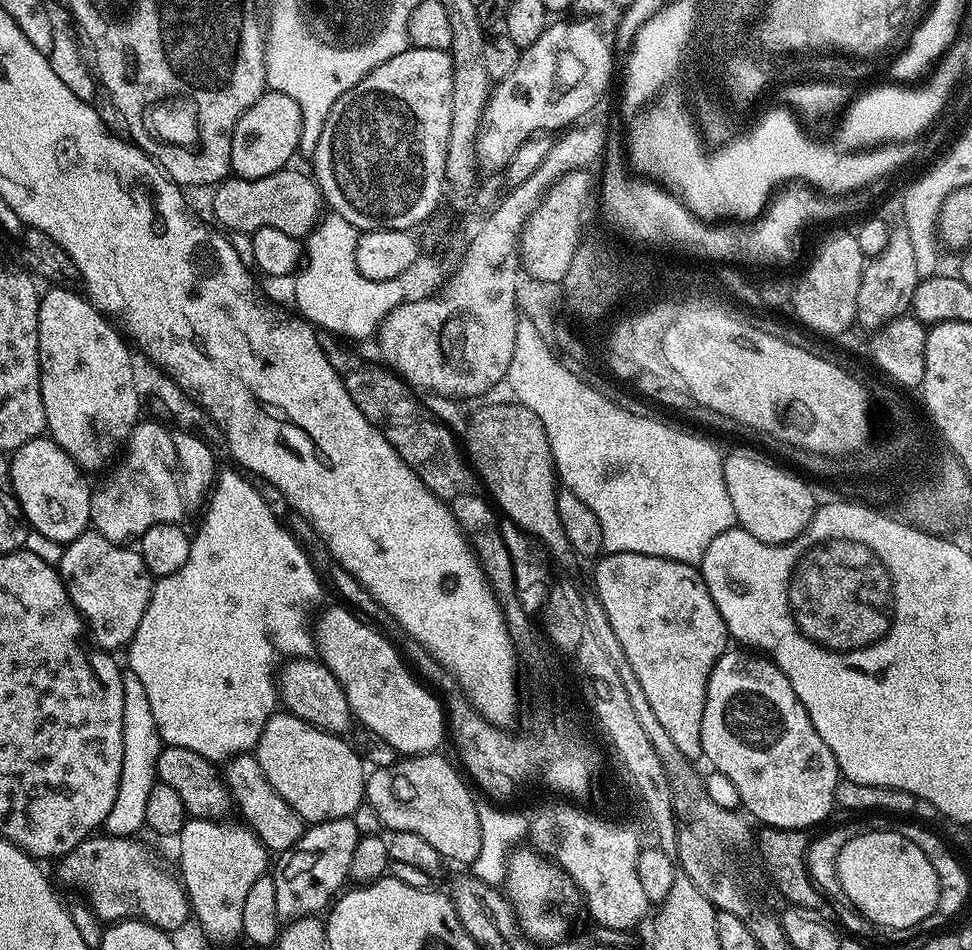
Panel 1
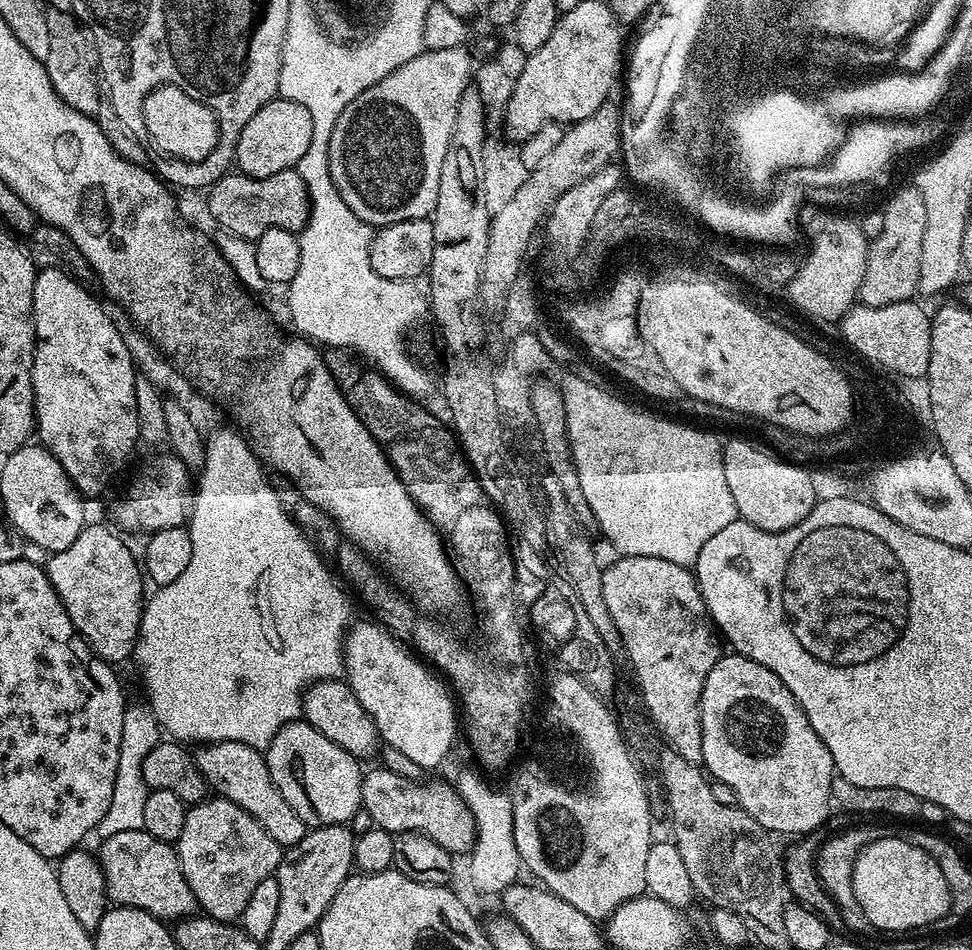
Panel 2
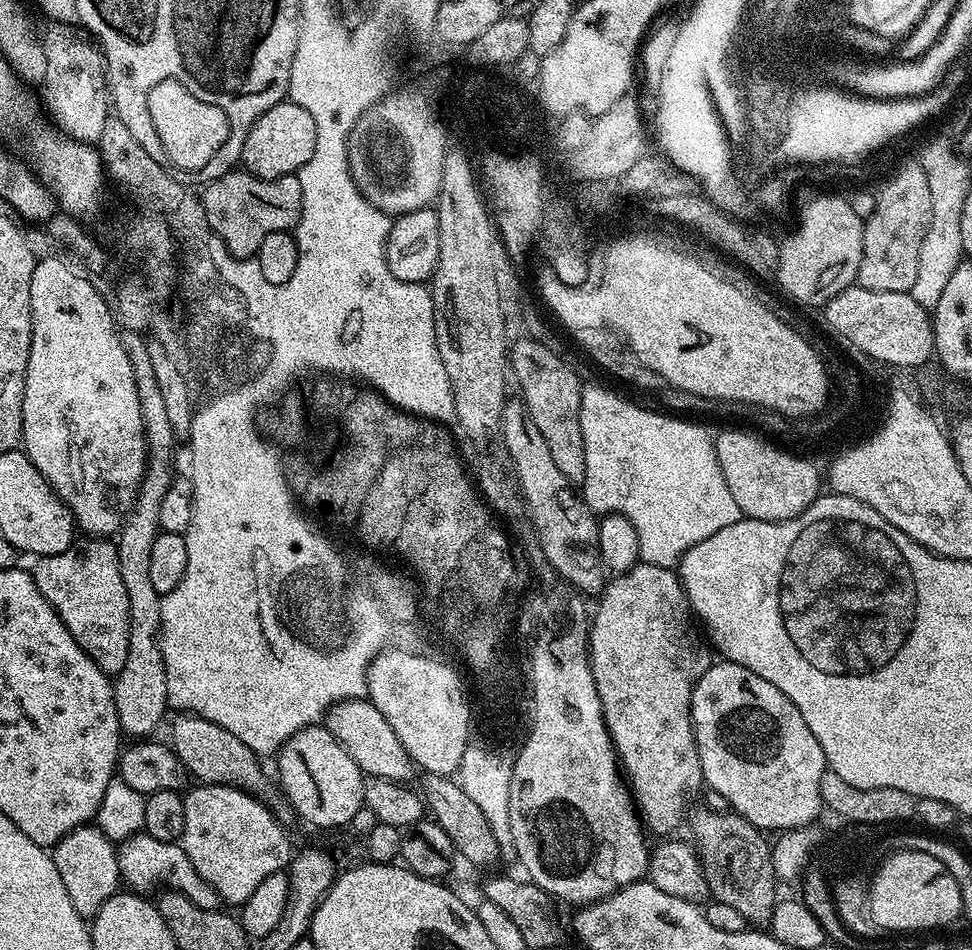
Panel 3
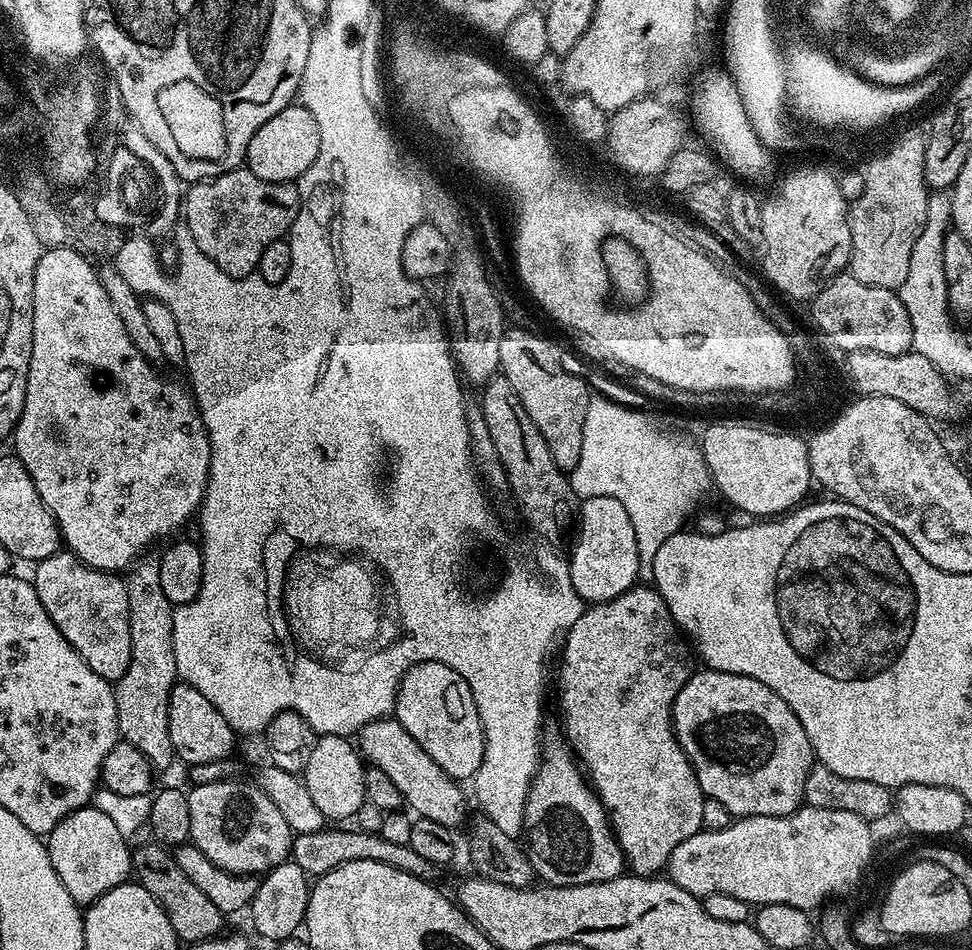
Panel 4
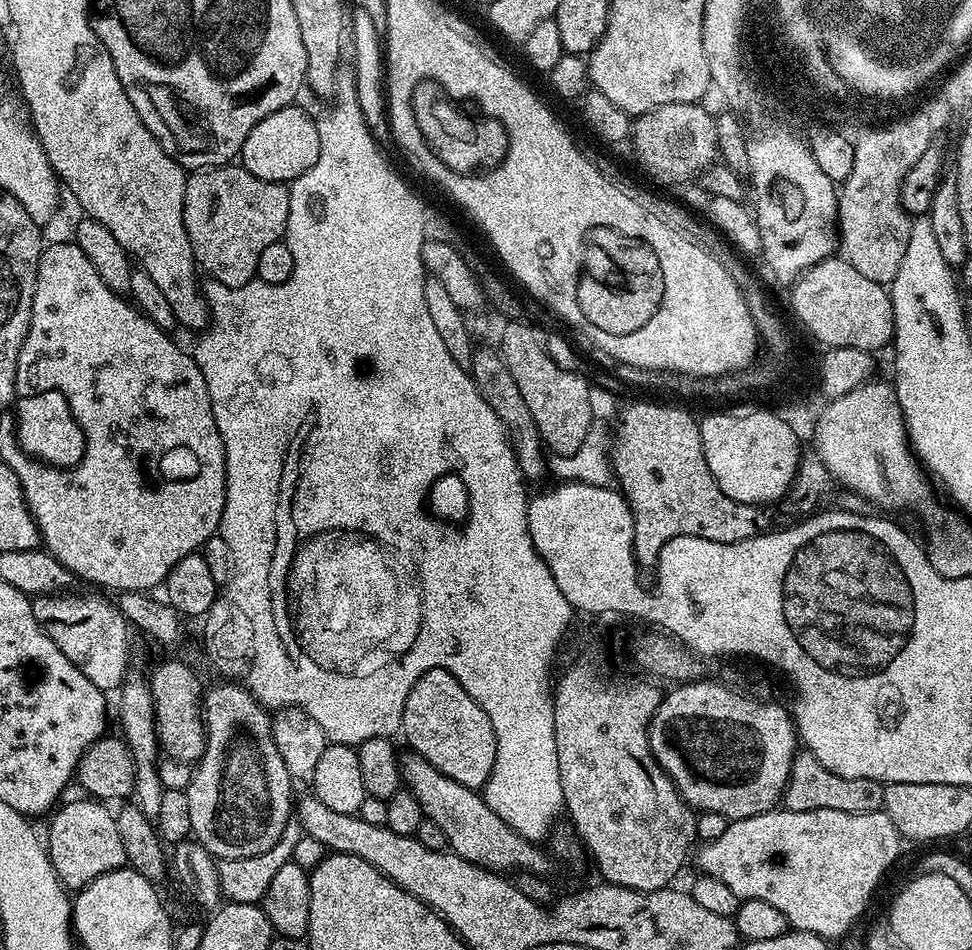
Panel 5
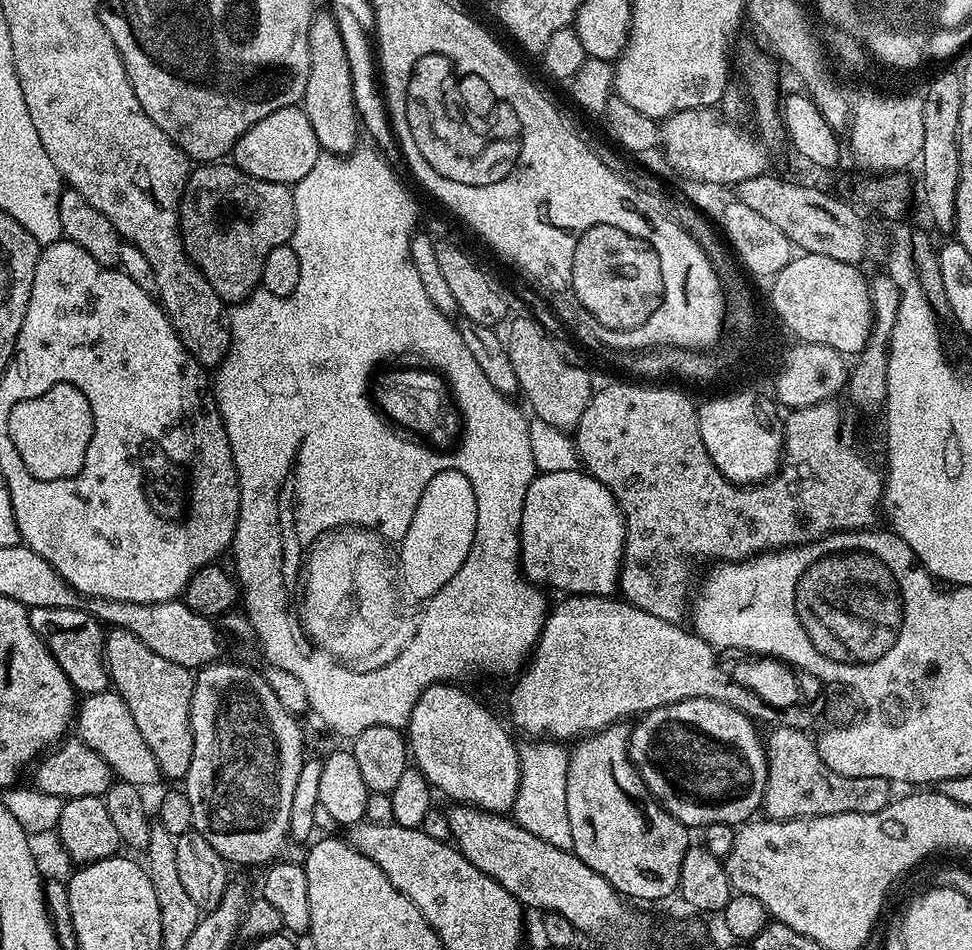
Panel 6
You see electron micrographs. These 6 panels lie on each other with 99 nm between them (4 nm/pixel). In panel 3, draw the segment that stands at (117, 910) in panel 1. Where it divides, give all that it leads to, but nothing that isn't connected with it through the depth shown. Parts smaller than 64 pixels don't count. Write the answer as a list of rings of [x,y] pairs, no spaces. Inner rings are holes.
[[[137,834],[119,845],[118,855],[121,881],[133,893],[152,894],[148,892],[164,888],[160,890],[171,890],[190,898],[190,902],[194,902],[194,906],[202,906],[202,910],[221,907],[220,895],[214,890],[214,886],[210,886],[210,882],[206,882],[206,878],[202,878],[202,874],[198,874],[198,870],[194,870],[194,862],[190,862],[186,850],[179,843],[158,842],[158,838],[153,836]]]

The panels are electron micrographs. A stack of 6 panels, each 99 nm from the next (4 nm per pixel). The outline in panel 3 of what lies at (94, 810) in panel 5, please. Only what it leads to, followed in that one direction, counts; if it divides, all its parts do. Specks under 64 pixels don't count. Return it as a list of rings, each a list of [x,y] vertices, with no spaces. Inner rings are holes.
[[[81,826],[66,834],[51,849],[50,855],[54,866],[58,866],[58,874],[62,877],[62,886],[66,886],[66,894],[70,894],[70,902],[74,902],[74,910],[85,918],[94,918],[98,910],[121,887],[120,857],[117,845],[98,826]]]

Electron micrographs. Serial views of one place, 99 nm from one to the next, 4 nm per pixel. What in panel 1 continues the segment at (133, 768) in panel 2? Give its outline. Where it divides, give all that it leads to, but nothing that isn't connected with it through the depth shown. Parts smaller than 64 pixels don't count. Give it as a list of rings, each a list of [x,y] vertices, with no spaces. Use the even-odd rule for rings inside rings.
[[[130,670],[121,671],[122,678],[122,774],[118,778],[118,798],[114,798],[114,806],[110,806],[110,814],[106,814],[102,825],[109,836],[137,835],[139,828],[145,827],[146,802],[150,798],[150,790],[158,782],[156,767],[158,754],[162,747],[160,731],[154,722],[154,714],[150,711],[150,697],[138,679],[138,674]]]

